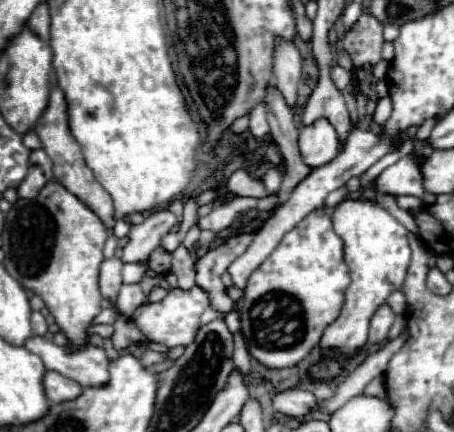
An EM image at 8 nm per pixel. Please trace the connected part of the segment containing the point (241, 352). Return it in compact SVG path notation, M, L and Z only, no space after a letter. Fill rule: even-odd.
M235 332L233 338L235 338L235 354L233 354L233 362L237 364L237 370L241 370L241 372L245 374L245 380L249 380L251 356L249 356L249 352L247 352L247 346L245 346L245 340L243 340L243 334L241 334L241 332Z

